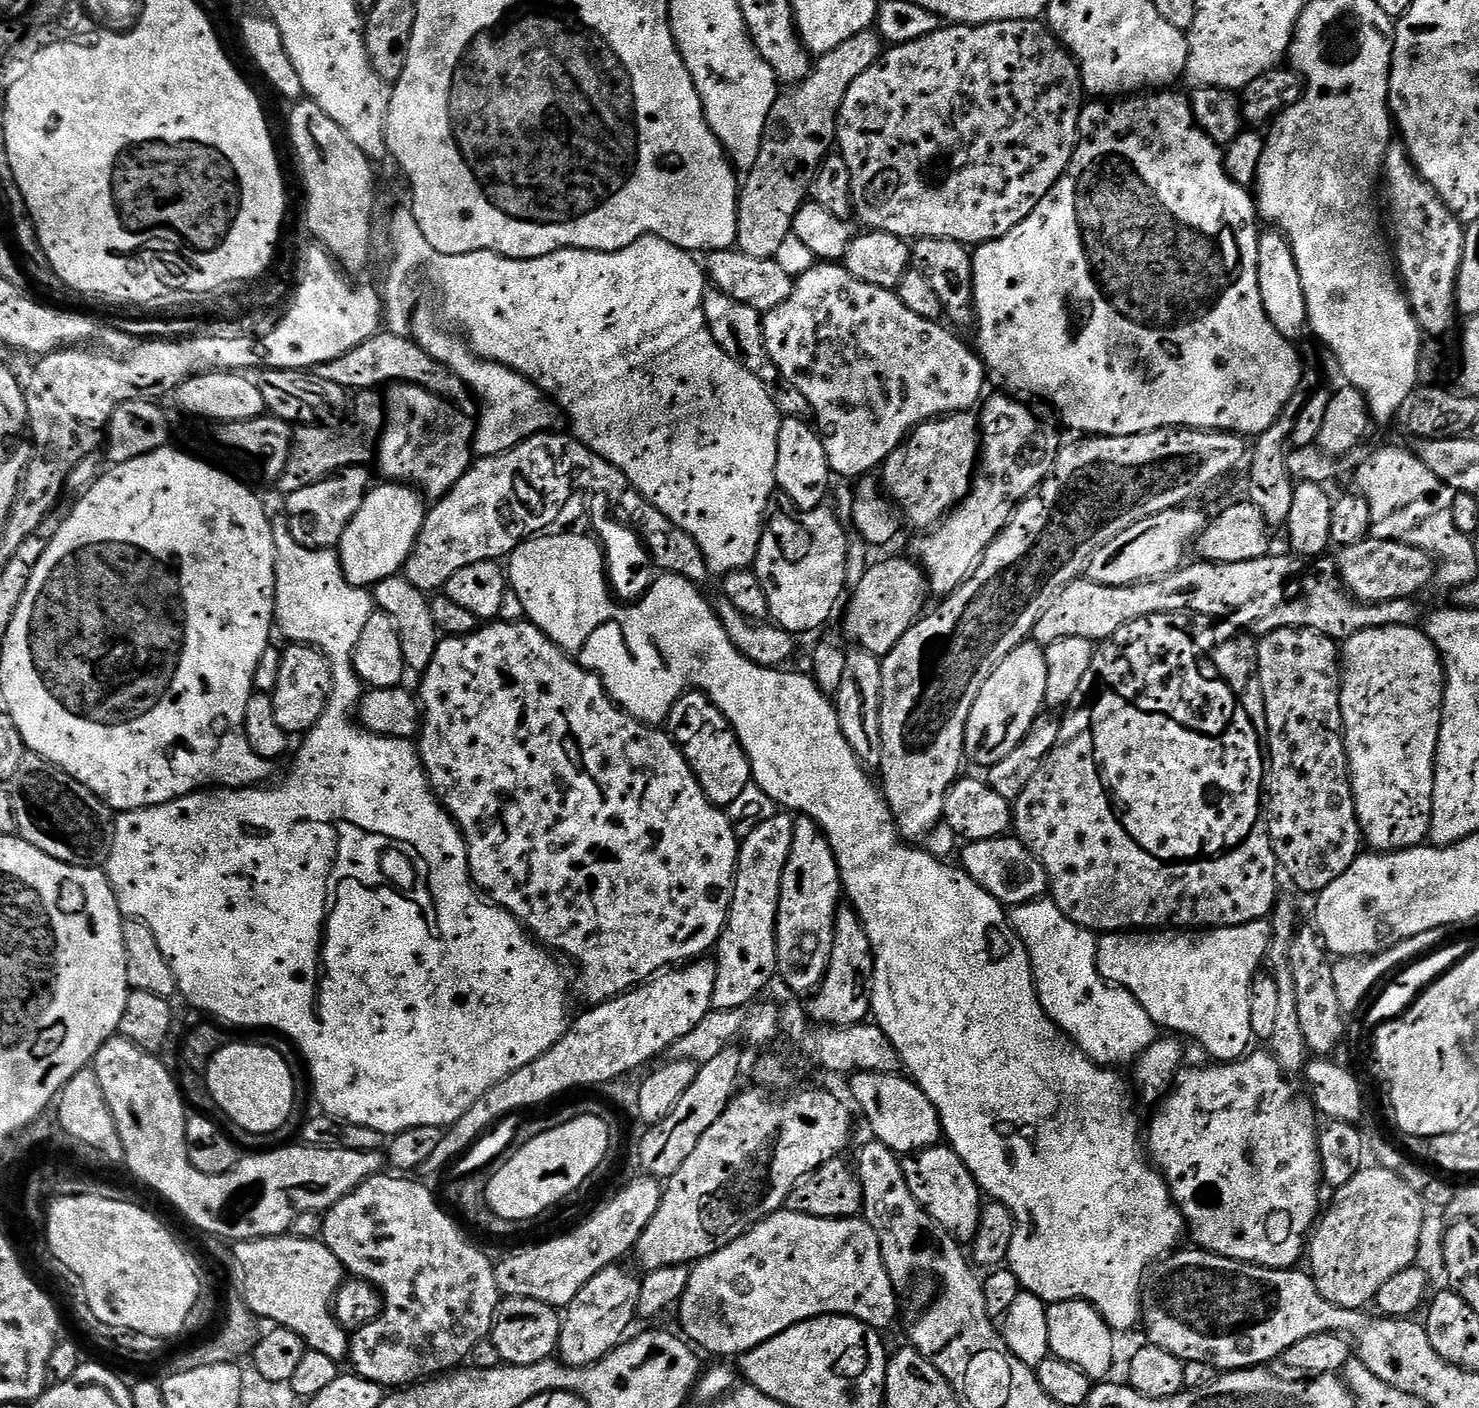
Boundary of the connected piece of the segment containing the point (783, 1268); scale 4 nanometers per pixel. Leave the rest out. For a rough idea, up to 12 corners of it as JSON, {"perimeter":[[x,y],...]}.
{"perimeter":[[781,1210],[691,1265],[697,1349],[739,1358],[816,1316],[885,1330],[867,1220]]}

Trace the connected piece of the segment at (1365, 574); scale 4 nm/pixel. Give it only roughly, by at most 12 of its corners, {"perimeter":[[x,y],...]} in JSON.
{"perimeter":[[1365,538],[1338,556],[1365,604],[1415,597],[1437,561],[1401,540]]}

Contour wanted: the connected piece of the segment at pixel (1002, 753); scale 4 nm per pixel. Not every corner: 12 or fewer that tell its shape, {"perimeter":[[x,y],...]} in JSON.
{"perimeter":[[1019,644],[982,686],[967,759],[1002,762],[1045,707],[1046,658]]}

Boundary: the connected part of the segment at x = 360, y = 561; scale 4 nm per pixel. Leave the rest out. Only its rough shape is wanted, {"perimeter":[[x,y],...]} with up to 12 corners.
{"perimeter":[[369,487],[338,545],[354,586],[397,575],[424,525],[425,497]]}

